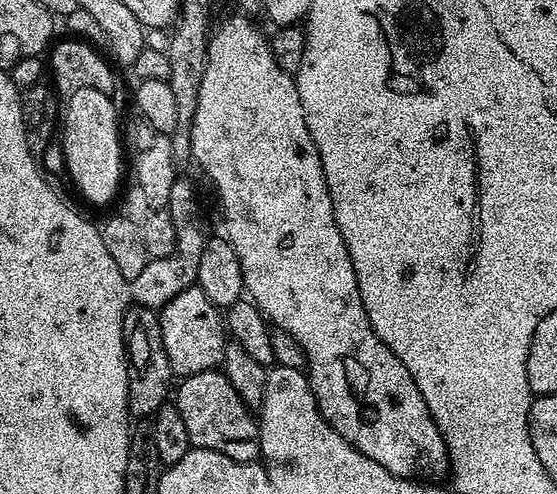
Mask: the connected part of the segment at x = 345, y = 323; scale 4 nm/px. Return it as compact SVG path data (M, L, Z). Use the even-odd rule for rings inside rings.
M234 16L228 22L223 22L219 27L214 27L207 46L207 67L201 81L200 99L197 103L197 112L193 117L192 126L192 154L191 157L197 163L207 169L209 177L215 181L219 189L219 198L223 201L223 218L227 221L225 237L233 244L237 252L237 260L241 264L243 273L243 289L249 295L250 301L263 313L272 327L284 330L301 349L307 353L307 366L305 373L311 387L311 395L315 398L317 408L321 416L333 427L341 437L350 442L355 449L360 450L369 460L377 460L381 468L393 472L399 478L411 478L412 476L423 476L419 474L435 474L438 470L447 470L449 466L449 455L447 443L443 441L443 434L432 420L429 408L413 380L409 376L409 368L401 364L401 360L387 347L377 336L377 332L371 326L370 320L365 312L365 304L359 295L357 276L353 272L353 264L349 252L345 248L345 240L337 228L337 220L333 216L333 204L331 193L327 187L327 181L323 176L323 165L319 159L317 148L313 144L313 136L306 130L307 121L303 105L299 99L299 93L295 87L295 79L290 74L281 72L277 68L277 60L273 60L271 43L266 37L259 35L257 27L253 26L248 17Z

